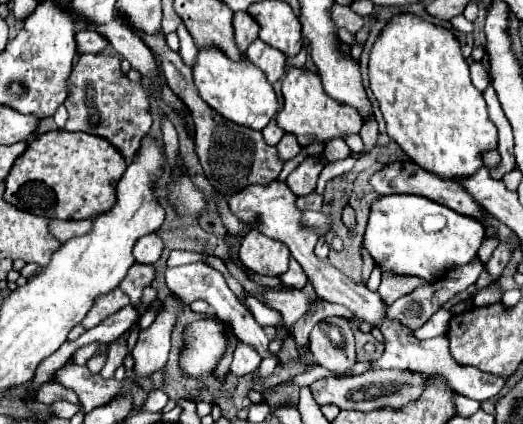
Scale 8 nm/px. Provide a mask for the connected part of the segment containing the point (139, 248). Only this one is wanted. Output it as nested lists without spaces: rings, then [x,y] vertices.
[[[148,234],[134,244],[134,258],[140,264],[154,264],[164,250],[164,244],[158,234]]]

